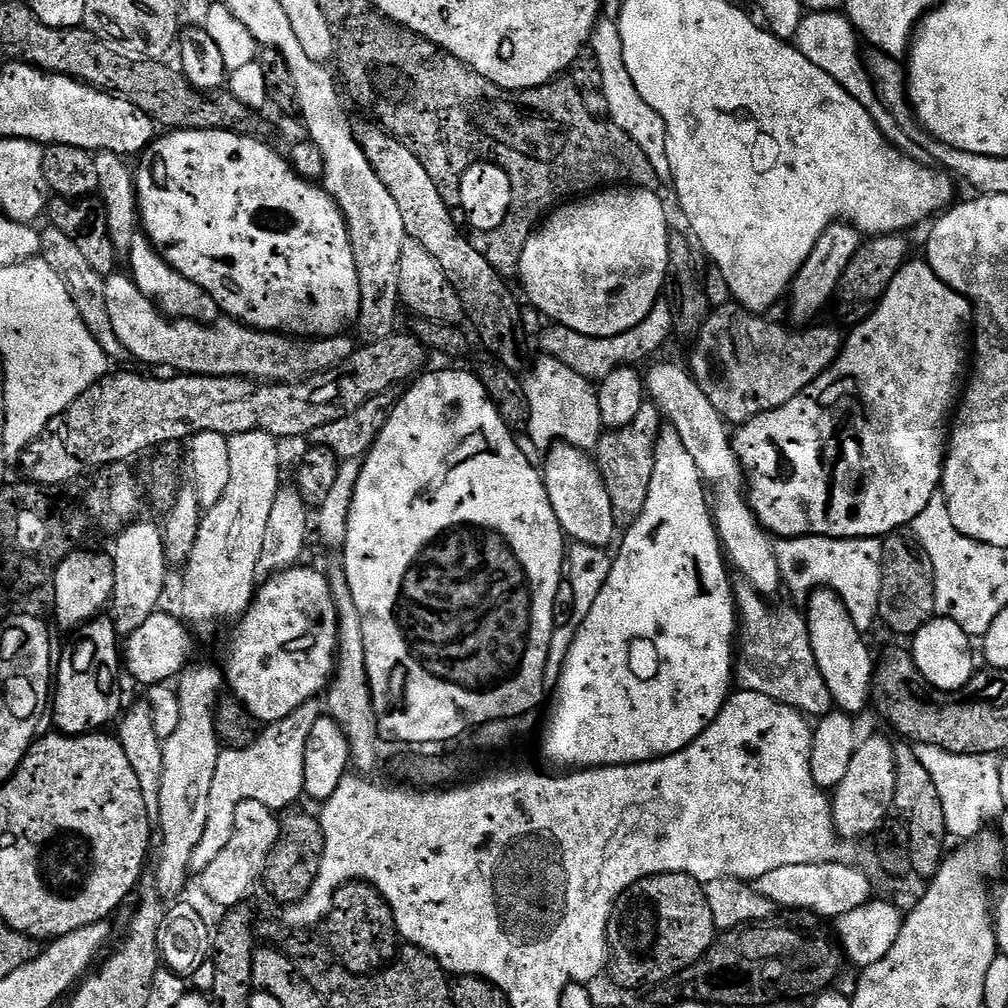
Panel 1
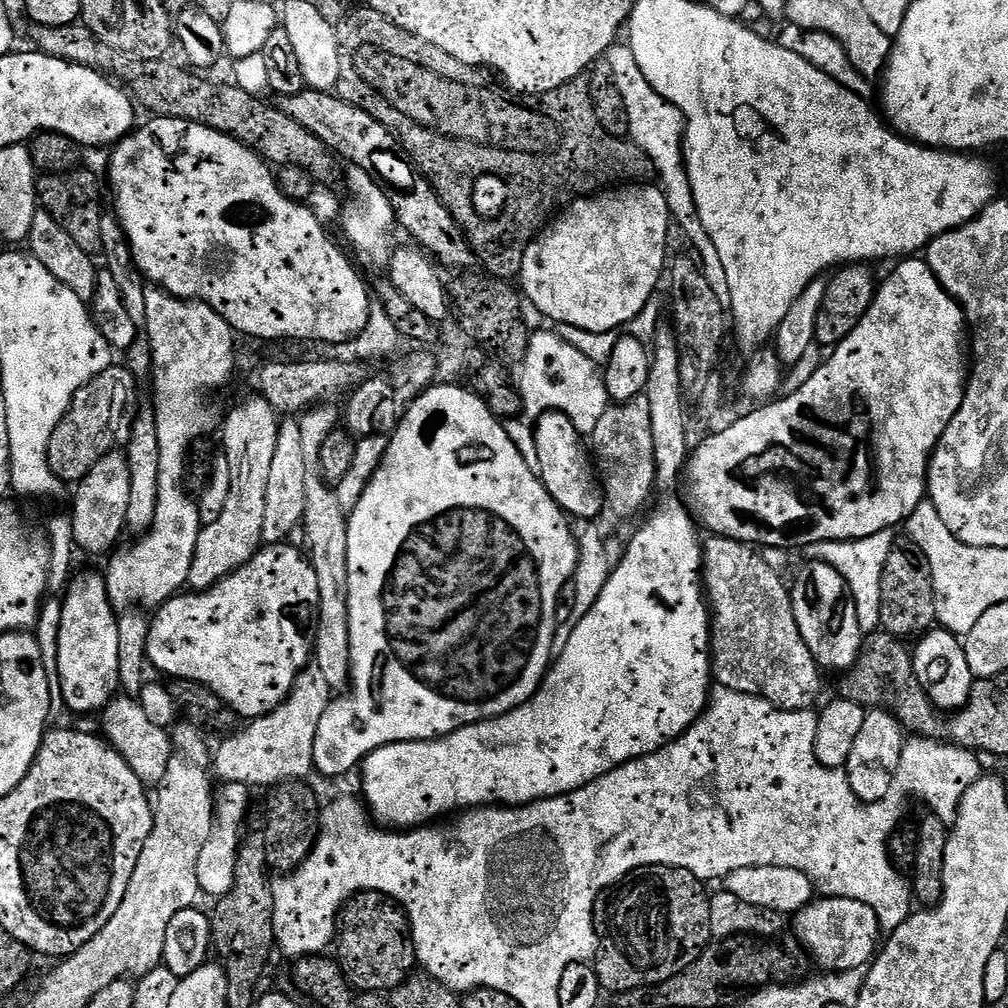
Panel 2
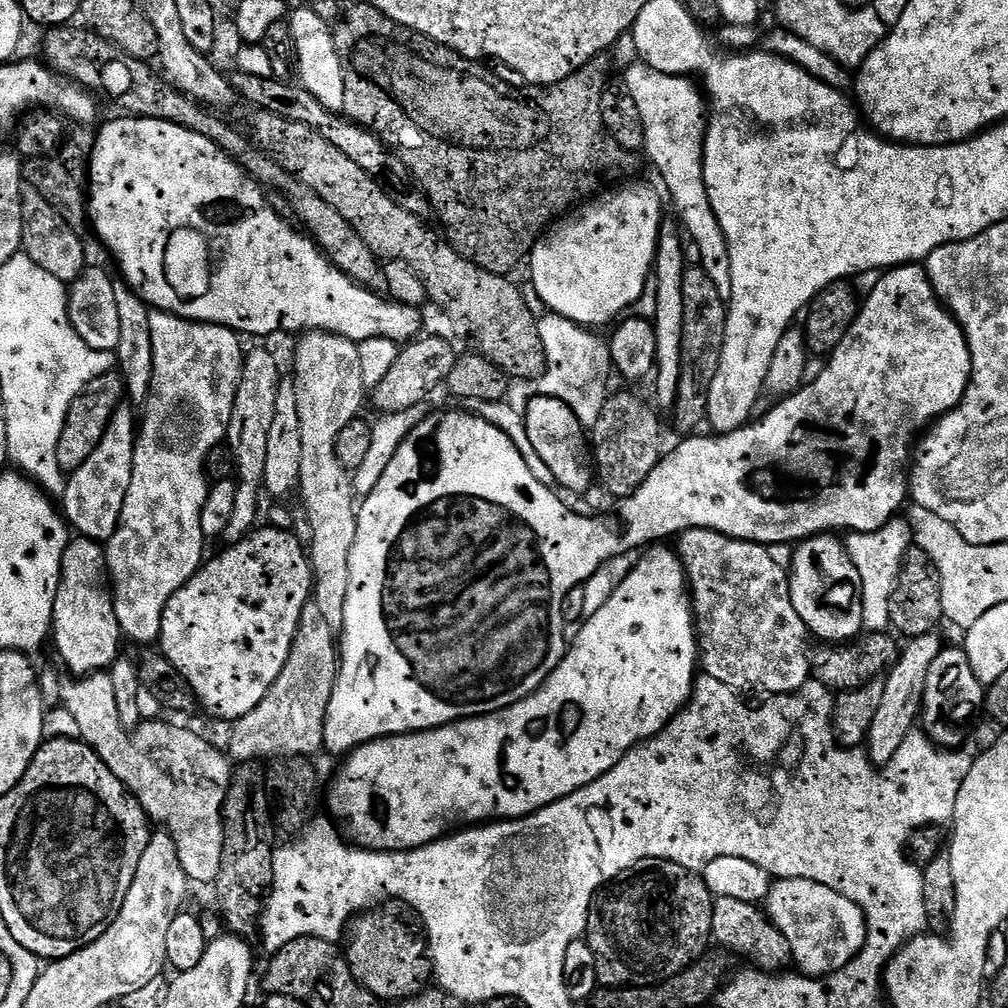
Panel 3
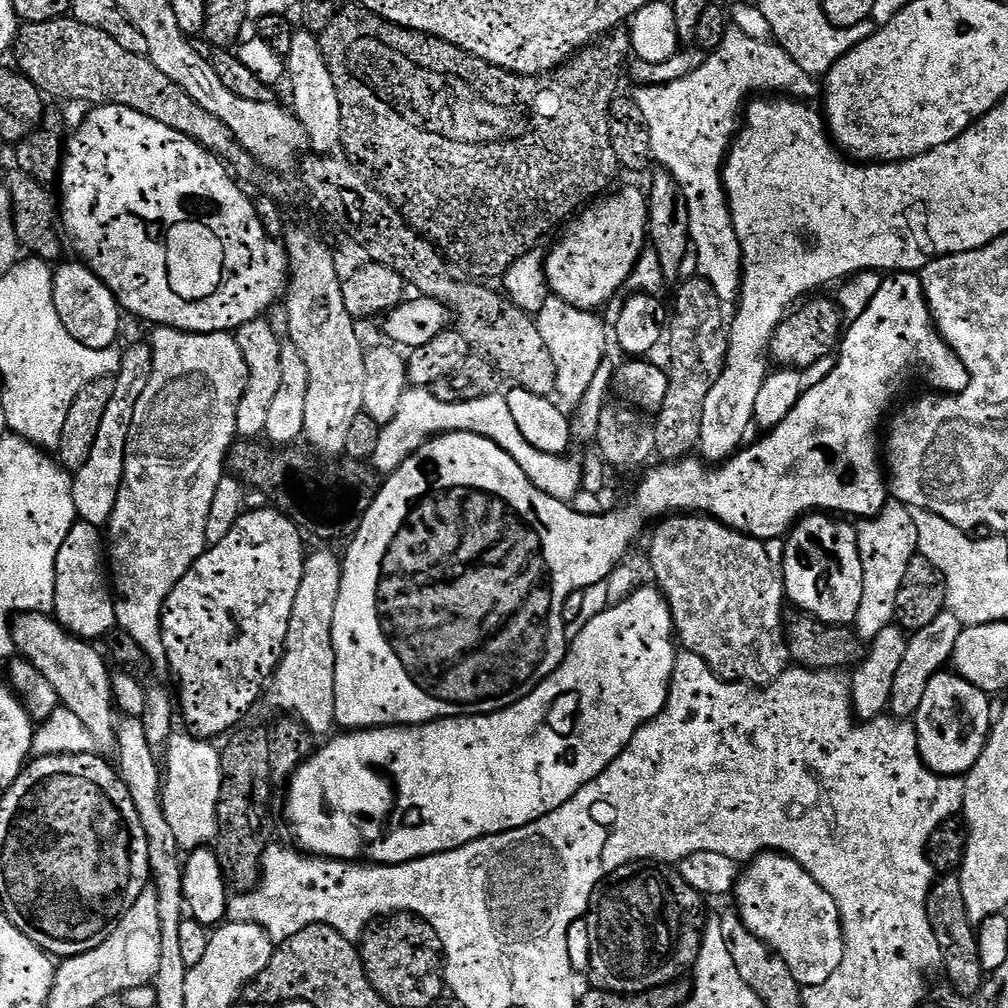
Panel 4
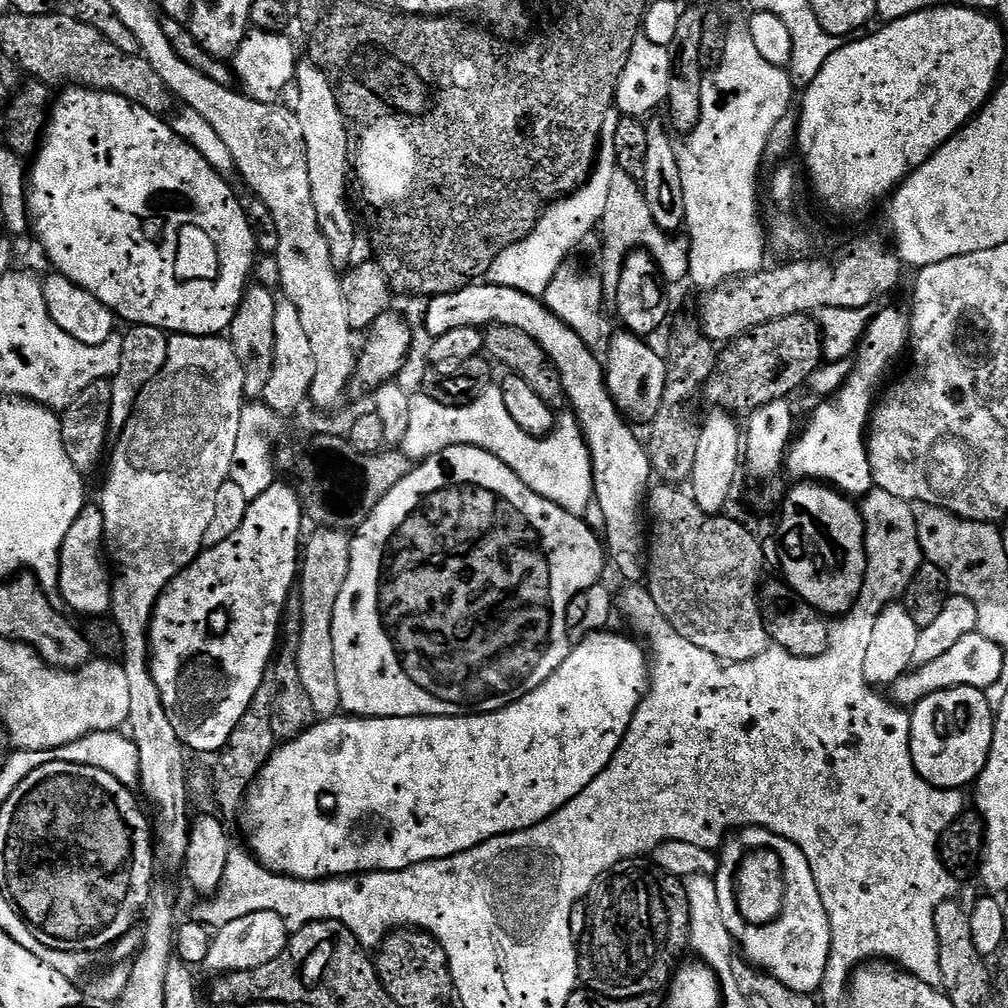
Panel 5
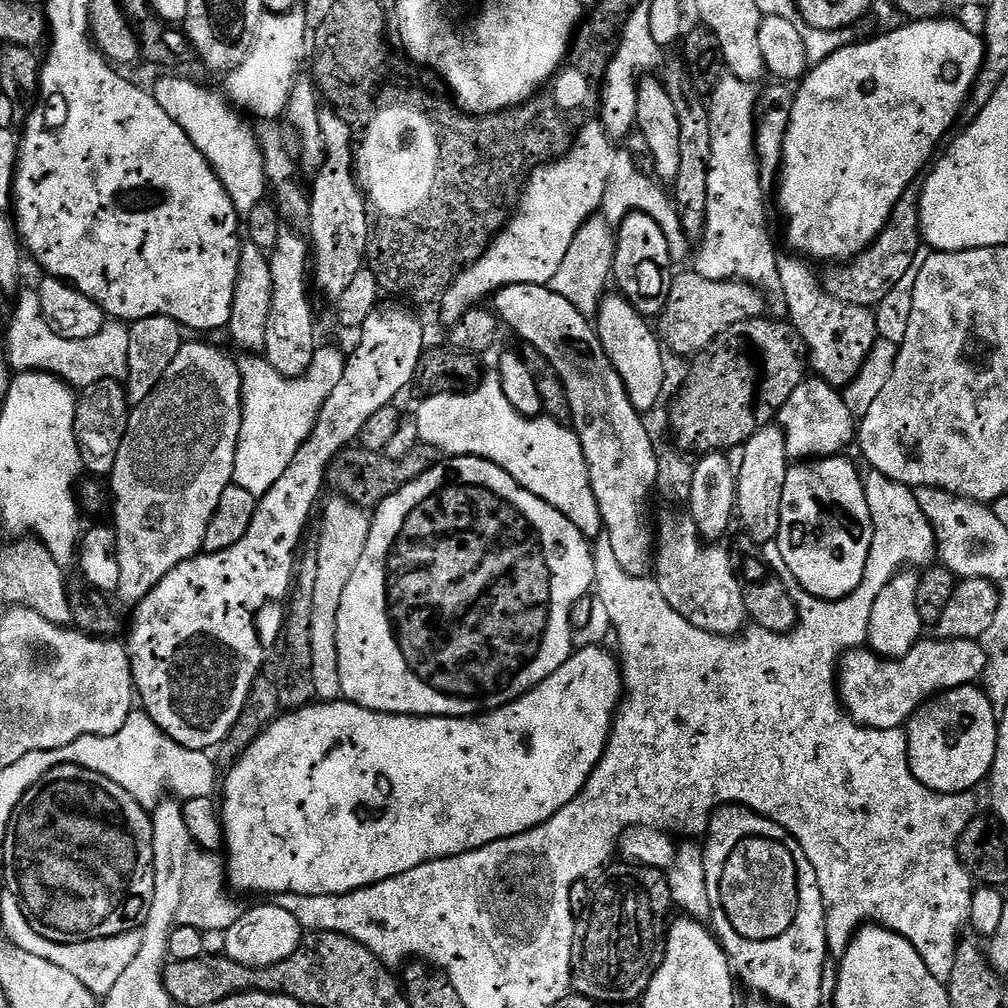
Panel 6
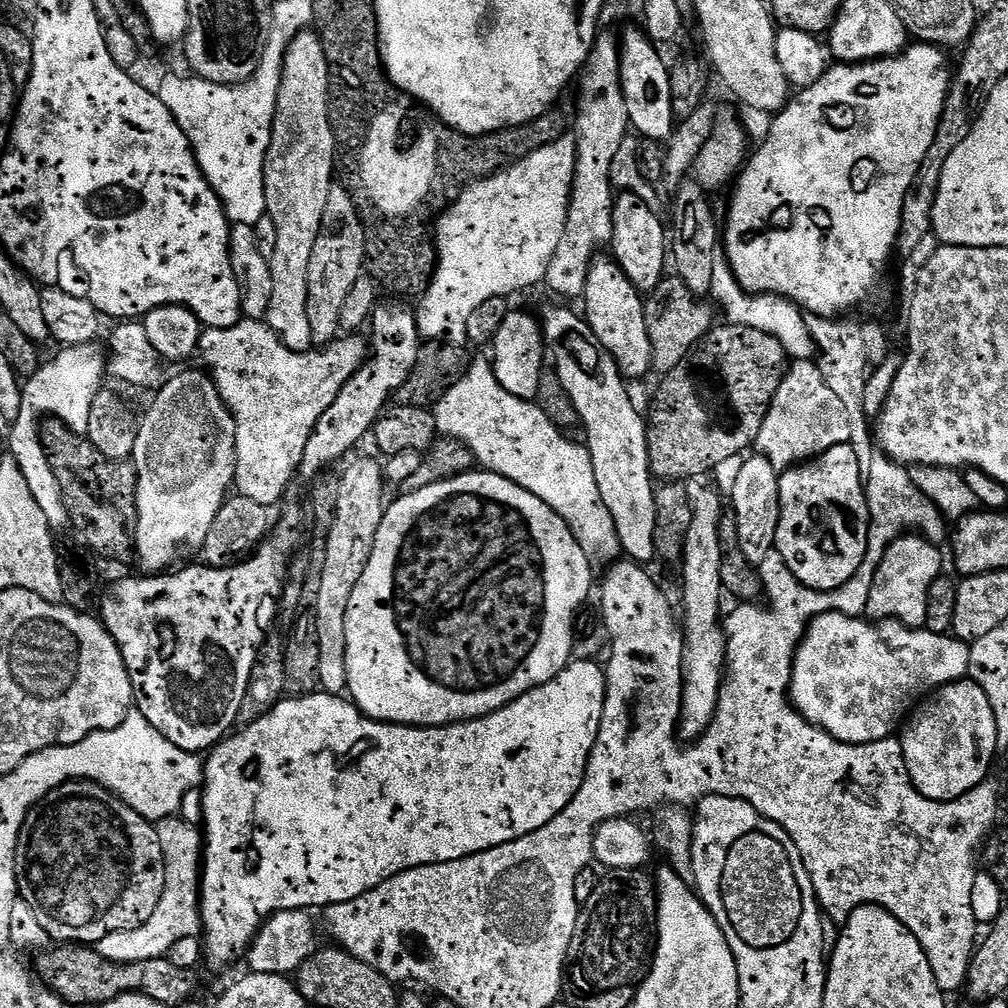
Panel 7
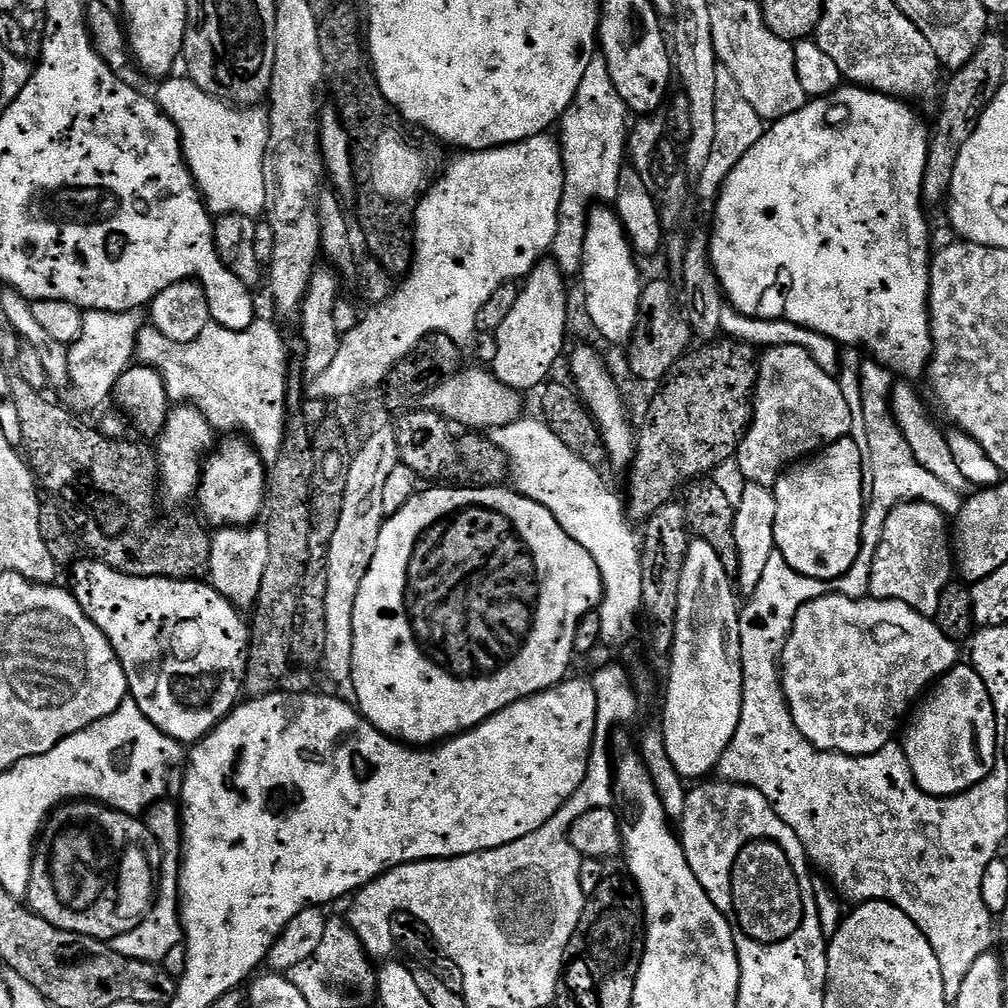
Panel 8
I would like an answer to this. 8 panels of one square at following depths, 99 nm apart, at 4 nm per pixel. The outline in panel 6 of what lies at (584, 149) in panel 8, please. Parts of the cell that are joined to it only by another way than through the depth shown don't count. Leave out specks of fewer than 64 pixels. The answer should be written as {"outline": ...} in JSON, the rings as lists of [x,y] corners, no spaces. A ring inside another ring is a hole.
{"outline":[[[650,8],[638,9],[640,12],[634,10],[634,14],[630,14],[620,34],[620,42],[616,45],[616,52],[612,56],[610,66],[602,79],[598,120],[616,142],[623,141],[636,128],[636,111],[638,110],[636,85],[638,81],[645,74],[655,73],[662,64],[662,57],[660,58],[662,46],[654,42],[654,34],[650,30]],[[654,70],[655,72],[652,72]],[[597,214],[589,218],[574,234],[574,242],[570,242],[570,250],[566,250],[566,258],[562,258],[562,266],[558,266],[558,274],[554,274],[551,287],[554,294],[562,294],[574,310],[578,310],[584,316],[595,317],[600,309],[600,301],[606,295],[604,287],[613,279],[612,263],[616,253],[616,232],[613,225],[603,214]]]}

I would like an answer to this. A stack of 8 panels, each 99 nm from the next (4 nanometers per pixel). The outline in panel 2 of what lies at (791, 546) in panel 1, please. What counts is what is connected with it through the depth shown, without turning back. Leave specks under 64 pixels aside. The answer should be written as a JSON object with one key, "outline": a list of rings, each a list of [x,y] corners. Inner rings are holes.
{"outline":[[[889,530],[861,540],[827,540],[815,545],[814,548],[817,561],[834,566],[842,574],[842,578],[850,589],[851,599],[856,601],[860,629],[868,636],[881,629],[880,618],[884,571],[898,544],[896,534],[895,531]]]}

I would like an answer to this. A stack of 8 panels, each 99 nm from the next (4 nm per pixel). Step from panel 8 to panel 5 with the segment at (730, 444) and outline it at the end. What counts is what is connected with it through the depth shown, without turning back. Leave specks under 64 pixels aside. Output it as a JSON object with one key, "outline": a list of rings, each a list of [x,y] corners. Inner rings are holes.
{"outline":[[[805,314],[803,316],[791,316],[775,320],[769,324],[763,324],[752,329],[751,332],[744,333],[737,340],[731,341],[728,348],[719,353],[716,358],[716,368],[712,371],[712,376],[708,383],[704,385],[703,395],[708,396],[712,406],[719,406],[732,414],[751,414],[757,408],[766,406],[775,400],[788,400],[791,392],[796,392],[805,387],[811,375],[822,364],[824,357],[824,336],[820,328],[819,319],[815,315]]]}

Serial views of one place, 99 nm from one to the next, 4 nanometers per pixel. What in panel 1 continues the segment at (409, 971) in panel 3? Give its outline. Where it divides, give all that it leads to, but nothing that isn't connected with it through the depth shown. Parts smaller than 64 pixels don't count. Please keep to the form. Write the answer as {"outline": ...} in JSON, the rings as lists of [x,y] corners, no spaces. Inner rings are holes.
{"outline":[[[344,884],[334,894],[332,912],[326,921],[332,931],[330,947],[342,966],[359,976],[370,976],[388,967],[402,948],[402,937],[396,931],[396,919],[386,898],[372,884]]]}

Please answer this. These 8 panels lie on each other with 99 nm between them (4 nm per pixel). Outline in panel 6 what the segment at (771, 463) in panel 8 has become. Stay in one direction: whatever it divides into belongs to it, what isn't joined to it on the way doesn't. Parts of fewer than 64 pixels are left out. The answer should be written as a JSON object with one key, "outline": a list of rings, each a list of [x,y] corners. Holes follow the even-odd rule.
{"outline":[[[805,378],[798,390],[794,390],[790,398],[786,398],[786,402],[780,407],[778,426],[784,432],[789,457],[796,462],[843,453],[844,447],[851,440],[853,443],[858,432],[857,421],[846,408],[843,395],[819,378]]]}

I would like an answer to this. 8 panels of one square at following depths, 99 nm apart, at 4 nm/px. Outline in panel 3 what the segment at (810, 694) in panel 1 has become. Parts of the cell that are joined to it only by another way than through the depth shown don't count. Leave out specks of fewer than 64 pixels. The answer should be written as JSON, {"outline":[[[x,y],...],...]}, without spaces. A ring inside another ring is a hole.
{"outline":[[[691,528],[683,532],[677,539],[676,553],[684,566],[685,579],[689,583],[689,595],[692,597],[692,611],[694,623],[697,627],[698,658],[701,669],[707,676],[722,682],[732,691],[737,693],[756,692],[761,696],[788,695],[798,691],[811,679],[811,655],[810,655],[810,633],[802,618],[795,610],[792,598],[791,577],[787,567],[784,567],[772,556],[773,552],[763,544],[750,543],[748,540],[731,539],[728,536],[720,535],[716,531],[705,528]]]}

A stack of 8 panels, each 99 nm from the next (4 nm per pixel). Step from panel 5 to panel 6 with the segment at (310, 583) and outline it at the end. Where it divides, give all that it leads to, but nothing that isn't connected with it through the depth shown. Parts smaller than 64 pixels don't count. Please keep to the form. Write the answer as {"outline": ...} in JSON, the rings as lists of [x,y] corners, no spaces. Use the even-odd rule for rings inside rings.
{"outline":[[[333,495],[324,508],[324,521],[318,525],[318,579],[314,585],[314,615],[310,618],[310,662],[314,670],[316,700],[331,702],[343,697],[342,678],[338,674],[338,610],[342,610],[342,594],[370,538],[372,516],[343,496]]]}

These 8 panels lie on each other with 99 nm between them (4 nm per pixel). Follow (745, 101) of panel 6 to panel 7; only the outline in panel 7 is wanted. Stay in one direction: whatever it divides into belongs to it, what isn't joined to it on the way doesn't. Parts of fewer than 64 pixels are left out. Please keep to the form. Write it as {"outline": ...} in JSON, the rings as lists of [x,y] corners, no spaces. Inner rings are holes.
{"outline":[[[717,262],[714,266],[711,299],[720,303],[724,311],[723,319],[729,324],[750,326],[754,330],[762,330],[762,334],[774,334],[778,342],[788,351],[792,360],[812,360],[817,355],[814,338],[807,328],[805,313],[800,305],[792,303],[784,296],[775,294],[749,294],[732,273],[732,267],[726,262]]]}

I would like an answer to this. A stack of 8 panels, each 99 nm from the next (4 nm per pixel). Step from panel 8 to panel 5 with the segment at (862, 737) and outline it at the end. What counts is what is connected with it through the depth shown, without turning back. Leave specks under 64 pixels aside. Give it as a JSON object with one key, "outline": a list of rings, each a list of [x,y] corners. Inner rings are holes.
{"outline":[[[971,632],[962,638],[951,650],[946,650],[942,658],[934,658],[934,662],[913,667],[902,678],[898,678],[890,686],[891,699],[905,710],[915,708],[917,702],[935,692],[958,686],[970,686],[990,690],[1000,681],[1002,662],[1006,657],[1002,650],[990,638],[981,632]]]}

